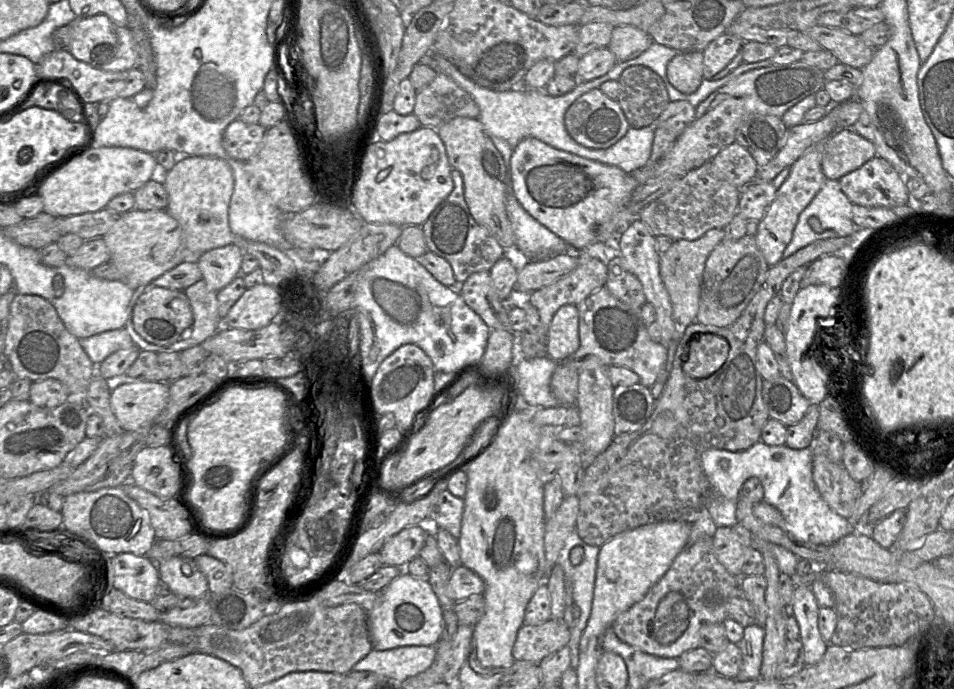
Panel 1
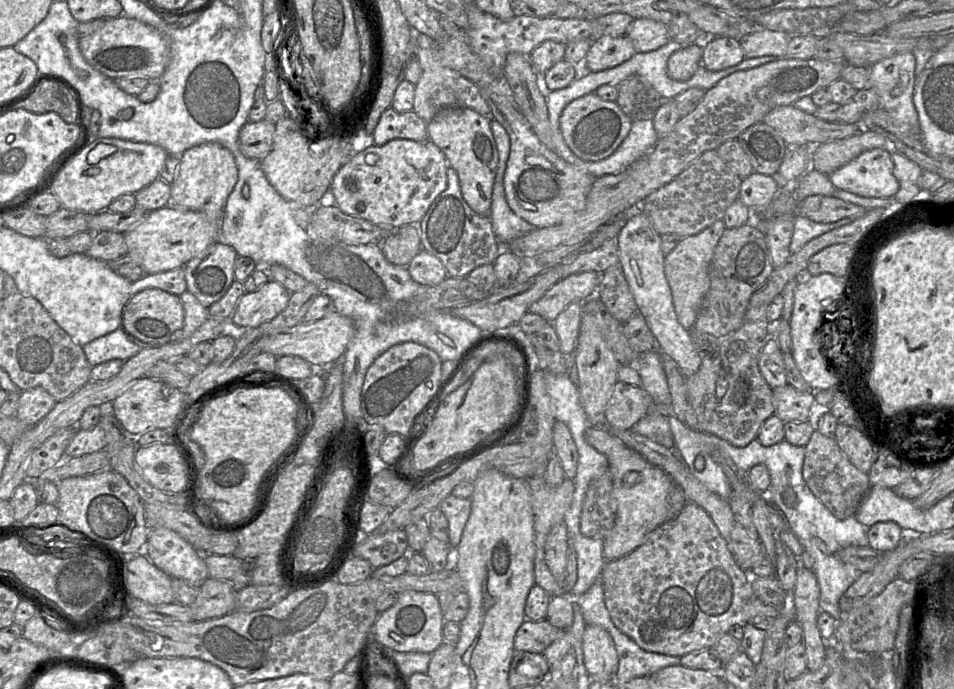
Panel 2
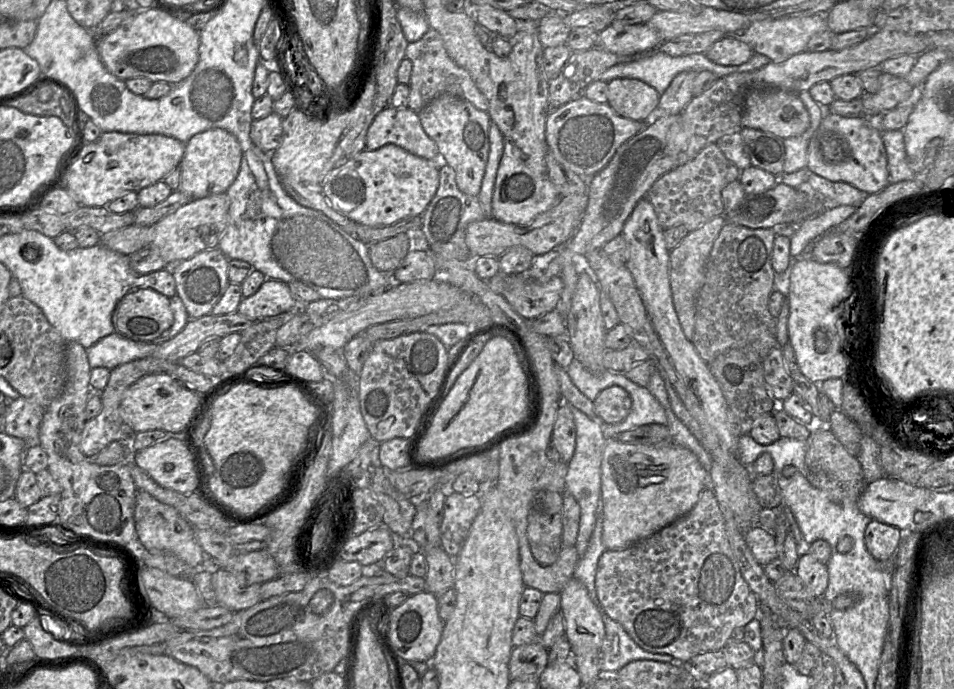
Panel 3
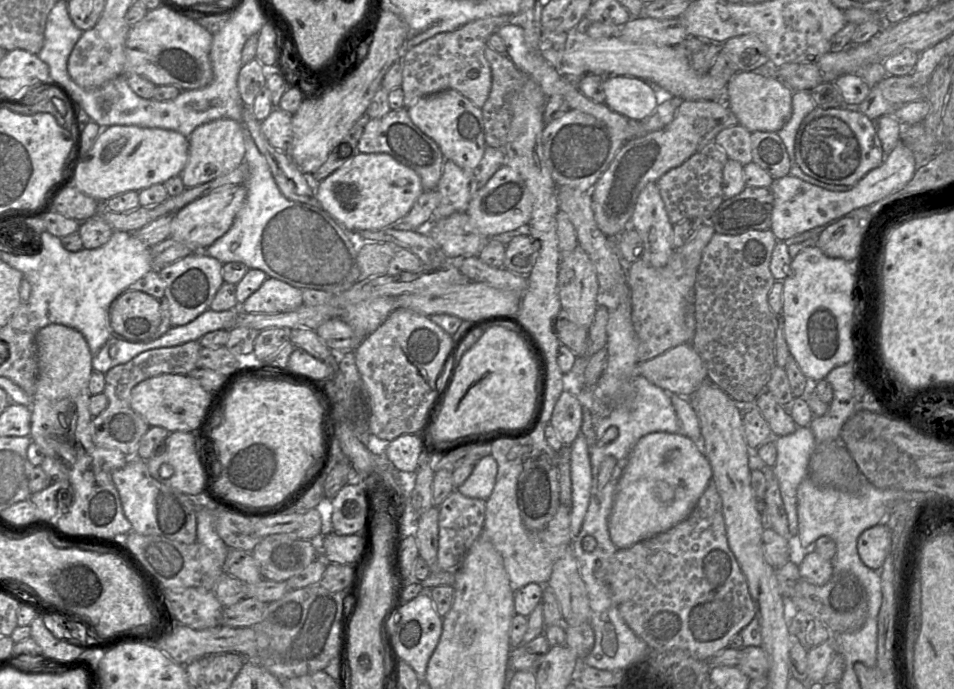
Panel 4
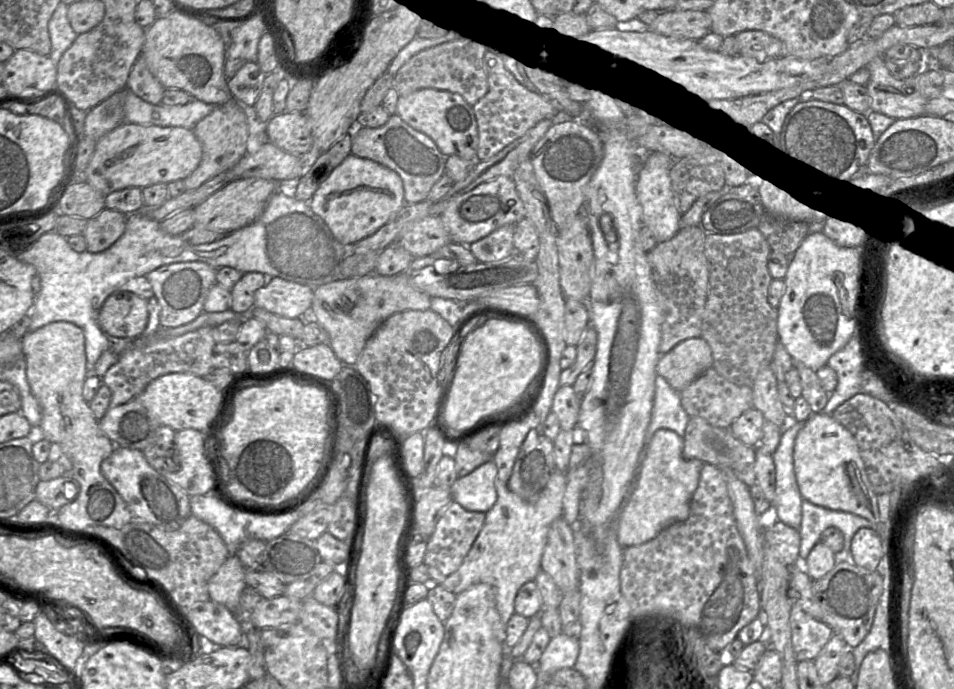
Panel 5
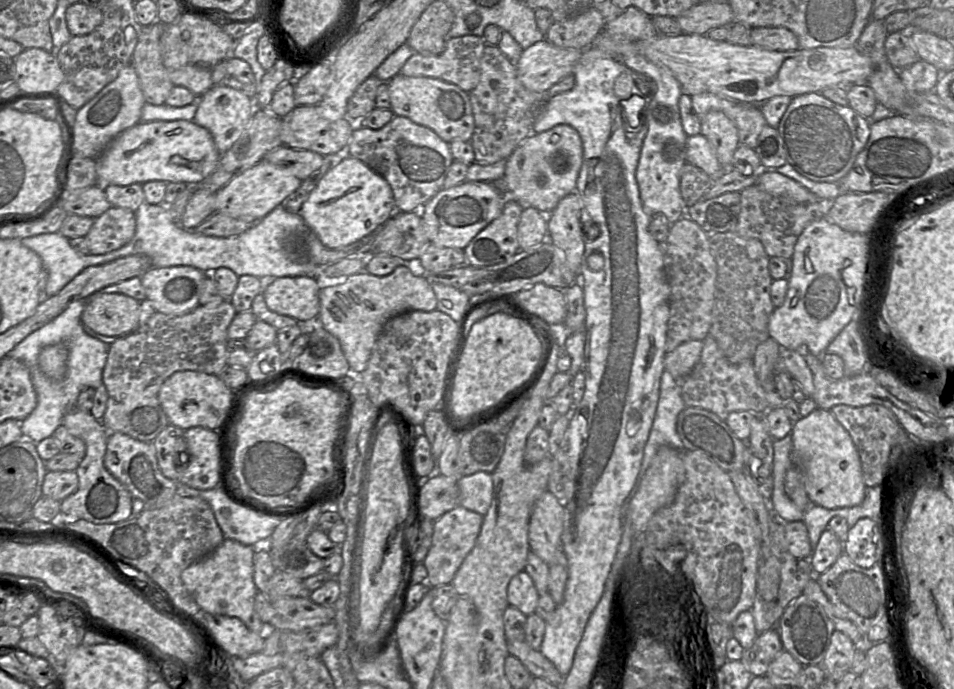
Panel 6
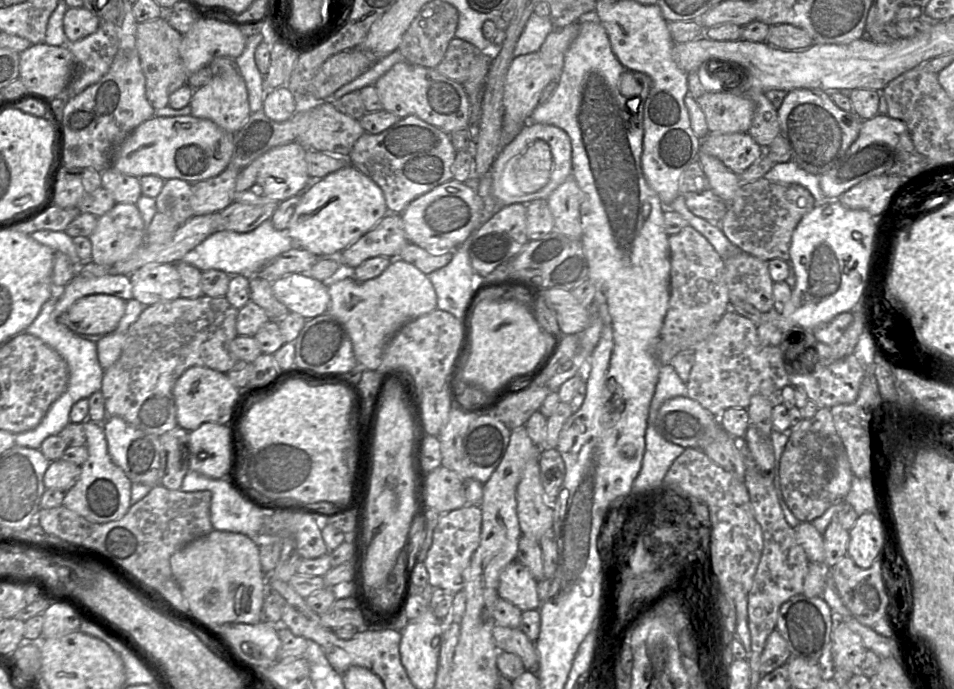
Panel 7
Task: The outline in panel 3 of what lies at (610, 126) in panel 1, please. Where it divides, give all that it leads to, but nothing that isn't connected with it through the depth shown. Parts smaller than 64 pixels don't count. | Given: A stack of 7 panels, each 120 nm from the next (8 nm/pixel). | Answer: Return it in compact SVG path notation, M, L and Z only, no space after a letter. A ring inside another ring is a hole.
M580 95L550 112L546 122L546 141L549 152L559 163L583 179L591 179L608 165L625 142L648 123L626 118L608 103L597 103Z

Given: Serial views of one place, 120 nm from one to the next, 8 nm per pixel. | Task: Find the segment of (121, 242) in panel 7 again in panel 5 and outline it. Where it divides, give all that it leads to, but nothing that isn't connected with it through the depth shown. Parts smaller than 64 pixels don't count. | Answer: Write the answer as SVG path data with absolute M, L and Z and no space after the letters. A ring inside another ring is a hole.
M106 207L87 221L83 236L87 242L87 250L99 253L108 249L124 233L127 215Z

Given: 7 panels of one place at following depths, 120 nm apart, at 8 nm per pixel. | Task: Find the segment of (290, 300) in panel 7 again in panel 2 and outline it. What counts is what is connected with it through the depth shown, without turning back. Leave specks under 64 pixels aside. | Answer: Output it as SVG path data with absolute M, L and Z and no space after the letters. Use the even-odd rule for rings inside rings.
M269 279L259 289L241 296L231 315L233 328L253 328L272 320L287 307L290 297L291 292L282 284Z

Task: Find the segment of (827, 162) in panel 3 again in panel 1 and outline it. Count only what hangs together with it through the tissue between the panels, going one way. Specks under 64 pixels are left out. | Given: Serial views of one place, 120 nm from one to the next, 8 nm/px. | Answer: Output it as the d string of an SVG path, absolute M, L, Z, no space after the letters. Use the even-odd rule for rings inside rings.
M877 155L841 177L839 182L843 193L853 204L893 208L909 201L905 177Z

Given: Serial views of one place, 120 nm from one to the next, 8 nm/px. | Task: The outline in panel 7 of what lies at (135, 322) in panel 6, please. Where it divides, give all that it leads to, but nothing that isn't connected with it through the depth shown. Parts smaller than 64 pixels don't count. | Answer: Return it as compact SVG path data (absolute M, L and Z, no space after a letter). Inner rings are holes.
M86 295L63 312L58 321L76 334L106 335L117 329L126 305L127 300L113 295Z

